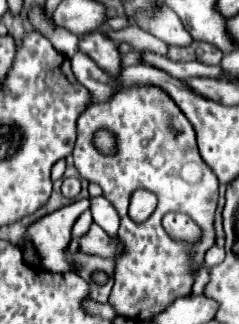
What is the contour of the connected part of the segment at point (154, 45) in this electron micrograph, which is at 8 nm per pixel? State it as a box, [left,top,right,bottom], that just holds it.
[105,23,168,56]

